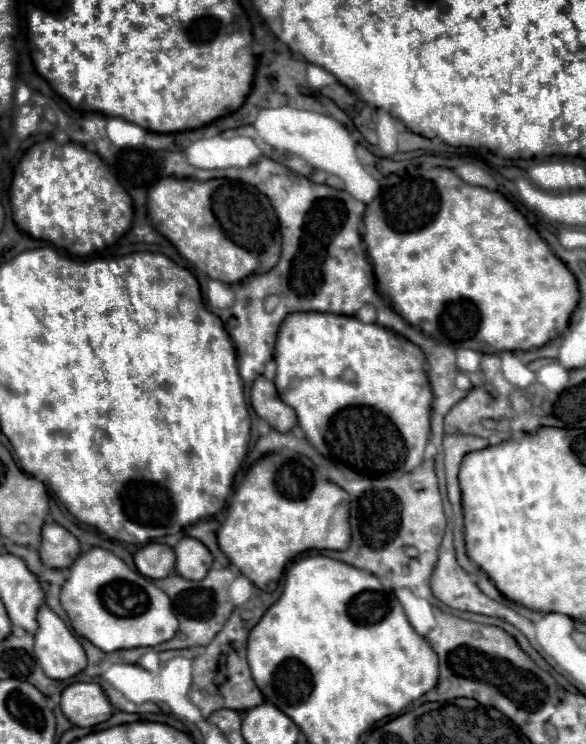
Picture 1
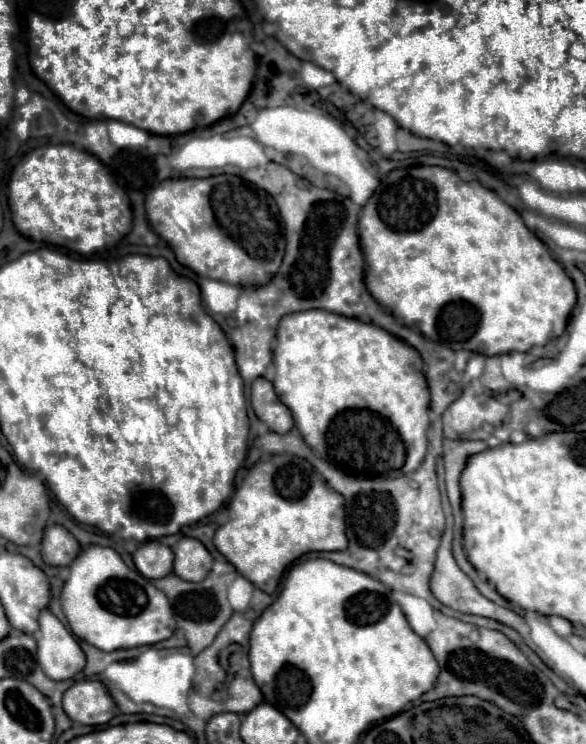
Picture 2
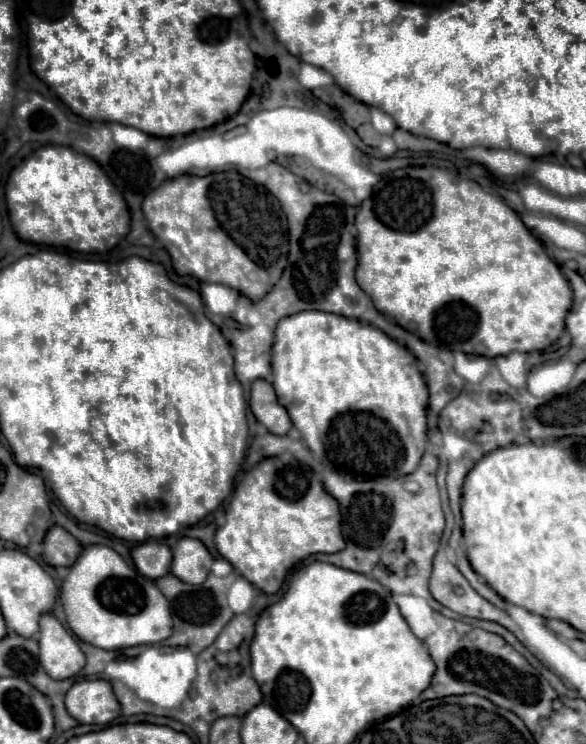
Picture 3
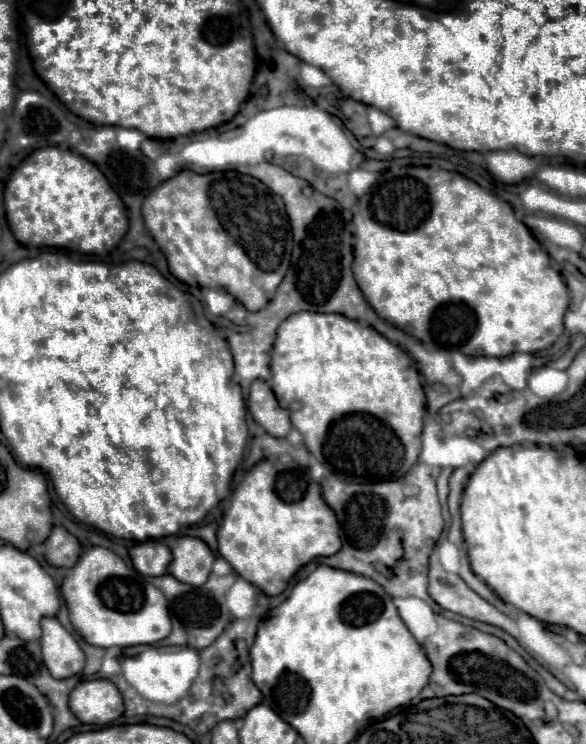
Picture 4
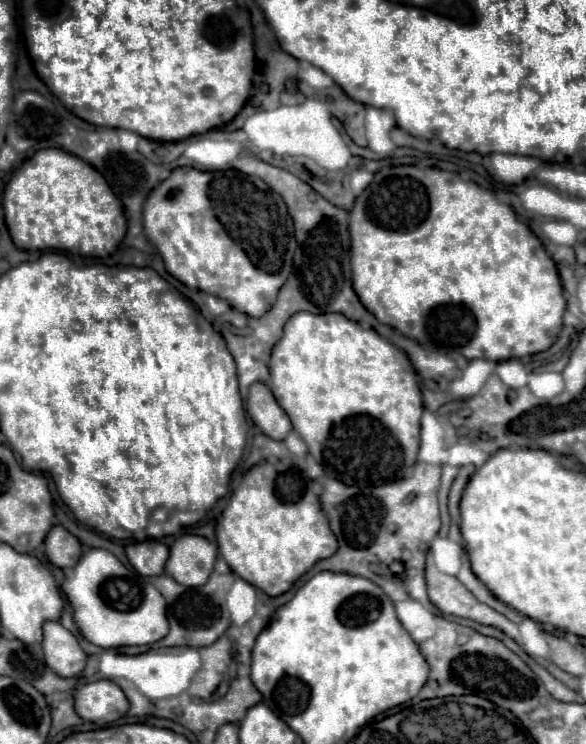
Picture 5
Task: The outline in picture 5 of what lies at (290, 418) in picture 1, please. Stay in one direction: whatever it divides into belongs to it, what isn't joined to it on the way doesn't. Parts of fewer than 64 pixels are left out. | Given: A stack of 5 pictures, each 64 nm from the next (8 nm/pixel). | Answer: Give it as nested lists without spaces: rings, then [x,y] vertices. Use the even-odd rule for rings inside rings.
[[[254,382],[250,386],[246,410],[248,410],[250,418],[254,420],[254,424],[260,426],[262,432],[274,440],[284,440],[288,436],[288,432],[292,430],[290,418],[286,416],[284,410],[280,414],[278,402],[274,400],[270,388],[262,382]]]

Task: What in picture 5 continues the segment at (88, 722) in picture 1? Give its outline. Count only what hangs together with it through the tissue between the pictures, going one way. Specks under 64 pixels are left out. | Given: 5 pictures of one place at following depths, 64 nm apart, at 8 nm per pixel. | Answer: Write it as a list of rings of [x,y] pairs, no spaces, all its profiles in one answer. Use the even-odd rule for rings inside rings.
[[[96,680],[76,690],[74,708],[82,720],[104,726],[128,712],[128,700],[114,682]]]

